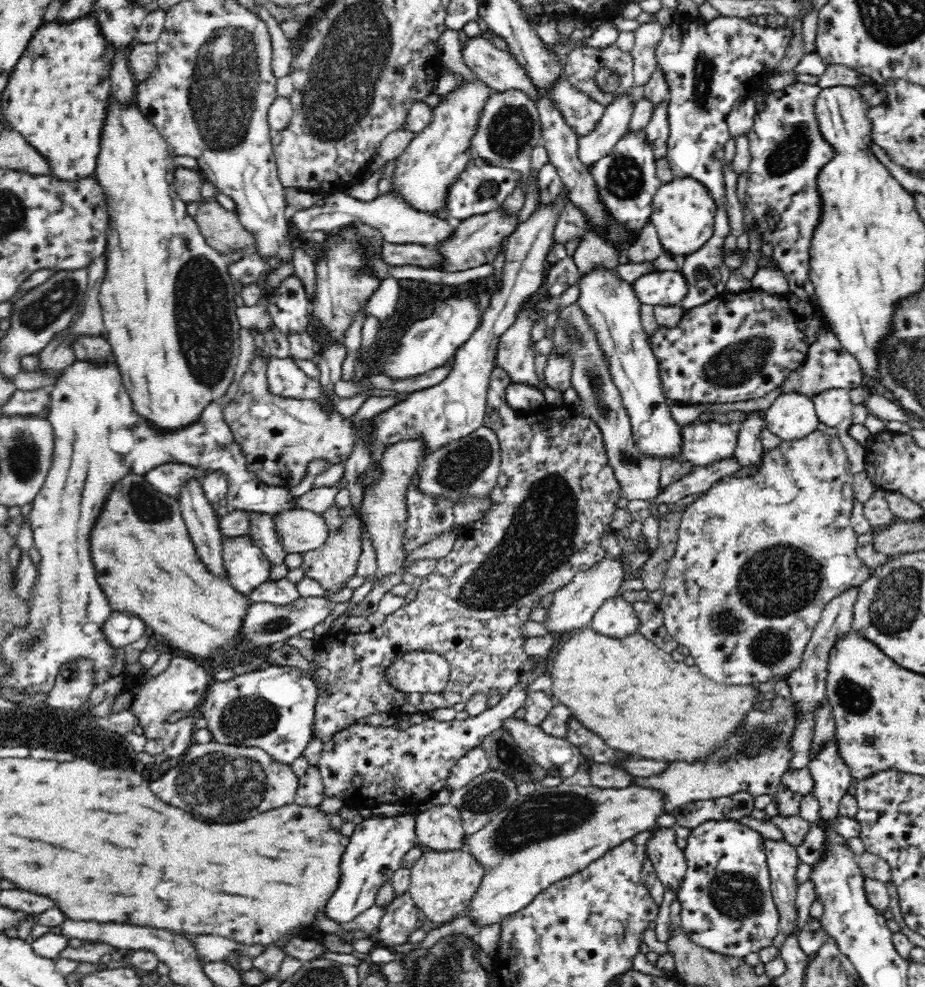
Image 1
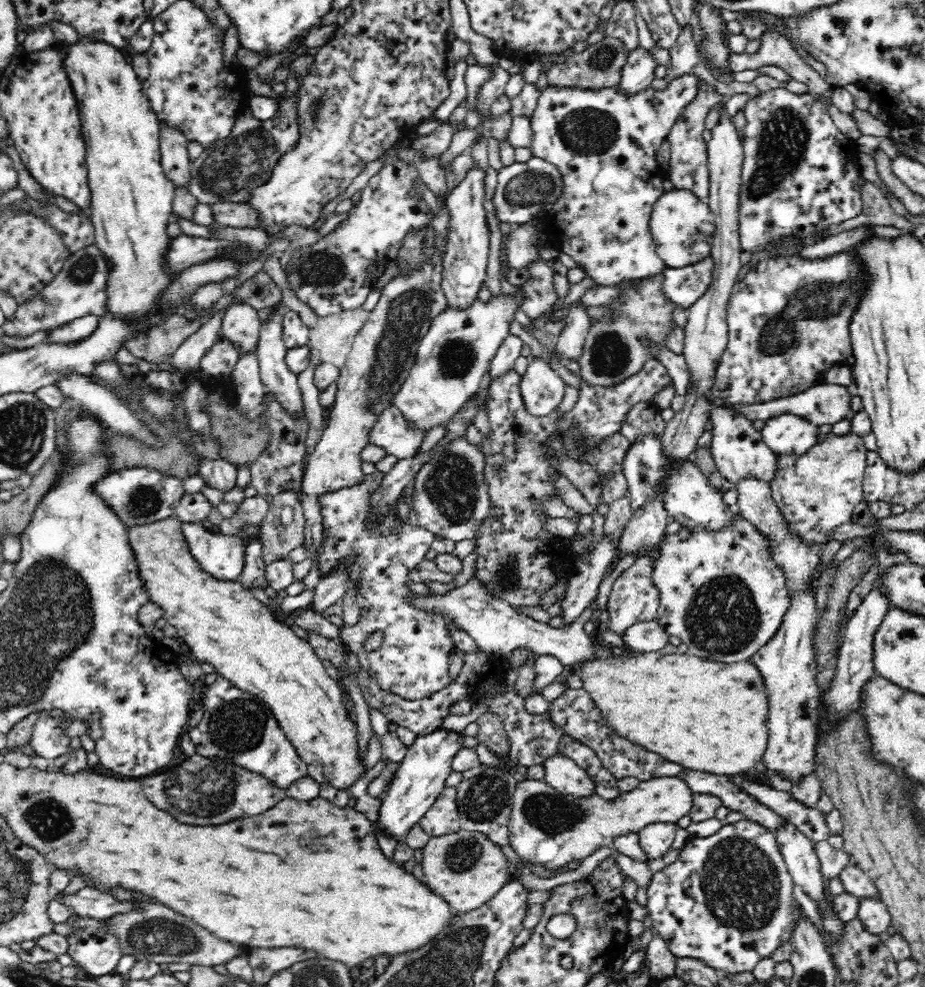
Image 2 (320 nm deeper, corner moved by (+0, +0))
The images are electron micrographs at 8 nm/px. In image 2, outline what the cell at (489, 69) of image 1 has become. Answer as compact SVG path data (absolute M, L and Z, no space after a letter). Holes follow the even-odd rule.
M604 38L594 46L586 47L572 56L564 64L554 65L546 72L549 86L552 88L579 88L580 90L604 90L616 86L621 77L621 70L626 64L627 54L622 44L613 38Z

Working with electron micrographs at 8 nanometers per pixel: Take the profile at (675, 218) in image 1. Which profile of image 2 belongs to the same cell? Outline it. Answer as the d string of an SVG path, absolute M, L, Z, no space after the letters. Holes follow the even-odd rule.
M673 187L668 192L664 191L654 203L649 226L658 257L666 267L681 268L696 264L710 255L715 230L714 213L708 201L702 201L691 190ZM695 233L704 235L703 240L693 241L691 236Z

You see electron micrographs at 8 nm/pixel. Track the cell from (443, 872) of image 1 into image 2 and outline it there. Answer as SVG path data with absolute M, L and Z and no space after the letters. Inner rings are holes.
M458 830L453 834L432 837L426 844L422 857L422 870L424 871L424 884L432 894L437 894L446 902L453 916L461 915L488 902L512 878L508 858L502 854L499 846L491 842L483 832Z

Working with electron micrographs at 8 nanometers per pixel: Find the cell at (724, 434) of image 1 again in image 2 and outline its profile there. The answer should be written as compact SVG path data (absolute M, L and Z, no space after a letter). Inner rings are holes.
M726 408L715 409L712 442L708 449L721 476L730 482L736 483L750 475L770 482L775 475L775 453L763 441L761 431L756 430L751 420Z

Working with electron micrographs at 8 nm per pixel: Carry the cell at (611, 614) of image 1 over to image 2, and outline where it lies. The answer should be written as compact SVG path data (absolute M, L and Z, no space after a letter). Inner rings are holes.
M655 620L637 622L620 635L627 651L636 654L659 651L669 643L669 635Z

